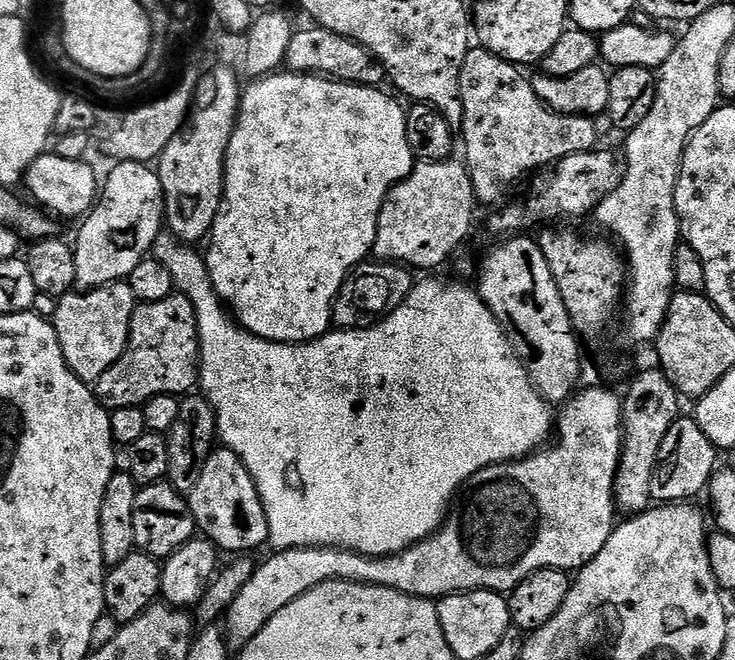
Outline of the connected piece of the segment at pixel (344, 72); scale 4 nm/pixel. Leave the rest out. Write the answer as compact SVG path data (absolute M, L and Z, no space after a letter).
M319 26L308 27L312 28L304 28L301 32L300 29L293 31L290 48L286 50L284 58L287 71L302 72L305 76L326 76L341 80L343 84L365 84L368 88L385 83L384 67L361 44L350 38L342 38L342 34L334 34L334 30Z

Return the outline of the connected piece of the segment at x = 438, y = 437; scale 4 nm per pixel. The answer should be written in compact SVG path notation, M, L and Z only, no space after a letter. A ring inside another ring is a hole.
M171 234L157 235L154 240L154 259L162 262L162 266L166 266L166 270L170 270L170 278L172 279L172 287L179 295L184 296L190 302L190 306L194 306L194 314L196 315L196 325L198 326L198 338L200 339L200 370L198 373L198 388L205 400L208 401L212 408L213 415L216 416L216 434L219 443L223 447L229 448L231 452L236 453L236 457L243 462L246 470L250 474L250 478L254 482L254 486L260 495L260 501L264 507L266 514L266 522L268 523L268 544L275 551L290 550L291 548L344 548L347 552L356 552L359 556L393 556L399 552L405 552L411 544L417 544L419 540L424 540L432 535L446 519L449 504L452 503L453 496L460 491L460 487L474 474L478 474L478 470L489 468L495 464L504 464L508 460L521 460L523 456L530 456L537 451L549 439L550 433L554 428L554 412L549 405L545 404L544 399L536 392L536 388L532 385L532 380L528 376L528 371L524 368L524 364L516 357L516 352L512 349L512 343L508 340L508 335L504 333L498 321L494 318L492 311L484 304L484 300L480 297L479 291L467 288L464 284L451 284L448 280L424 280L413 283L410 294L406 298L406 302L402 302L402 306L398 306L398 310L394 310L387 316L385 320L379 320L377 324L371 324L368 328L345 328L343 330L330 330L325 336L320 336L316 340L307 340L305 344L273 344L271 340L264 340L260 336L255 336L252 332L245 332L240 327L239 323L234 322L233 317L226 311L225 305L222 303L220 295L214 290L214 282L208 273L208 262L203 255L196 253L197 249L192 246L185 246Z

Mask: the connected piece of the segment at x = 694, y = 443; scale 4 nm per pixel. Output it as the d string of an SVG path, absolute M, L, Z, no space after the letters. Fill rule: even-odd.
M677 418L670 430L666 430L666 438L662 438L662 446L658 450L654 478L650 482L650 494L653 501L661 505L688 502L693 499L691 496L696 496L699 492L701 495L718 467L717 449L702 434L695 419L684 419Z

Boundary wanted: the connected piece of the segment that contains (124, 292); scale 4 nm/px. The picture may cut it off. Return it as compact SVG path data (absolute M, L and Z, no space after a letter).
M126 282L73 290L56 300L56 313L50 317L50 323L58 334L66 366L70 366L72 373L84 384L95 385L96 380L102 378L118 358L122 358L137 303Z

